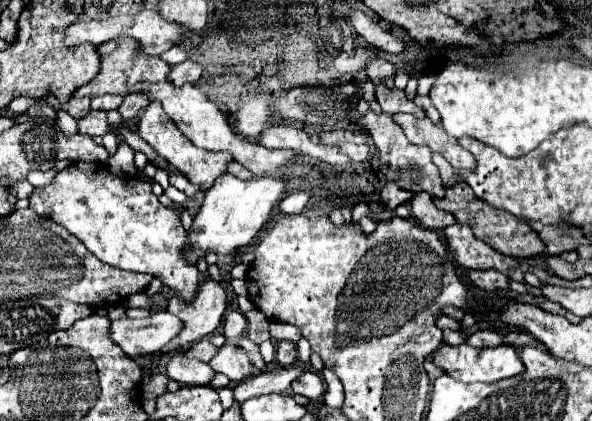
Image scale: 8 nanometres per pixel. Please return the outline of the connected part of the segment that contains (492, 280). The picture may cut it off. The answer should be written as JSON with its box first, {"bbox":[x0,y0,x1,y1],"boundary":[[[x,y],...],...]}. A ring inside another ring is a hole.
{"bbox":[468,271,508,291],"boundary":[[[468,271],[470,281],[484,291],[496,291],[496,289],[508,289],[508,277],[498,271]]]}

